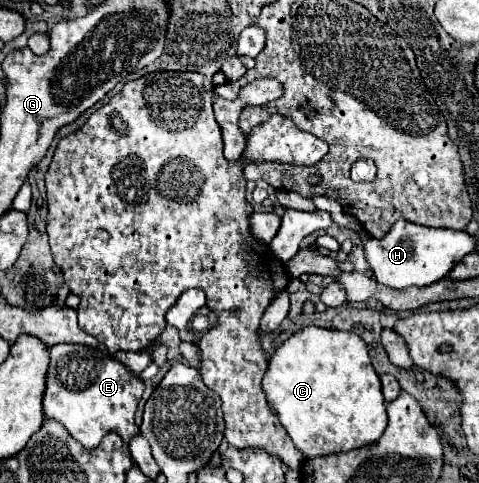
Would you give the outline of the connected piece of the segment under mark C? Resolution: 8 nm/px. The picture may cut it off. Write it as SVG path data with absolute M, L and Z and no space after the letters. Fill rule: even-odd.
M308 326L300 332L294 332L270 356L268 368L262 378L262 388L272 412L278 416L280 424L286 428L286 432L306 458L348 452L364 444L372 444L384 434L388 424L380 378L372 366L364 340L354 332L328 330L318 326Z

